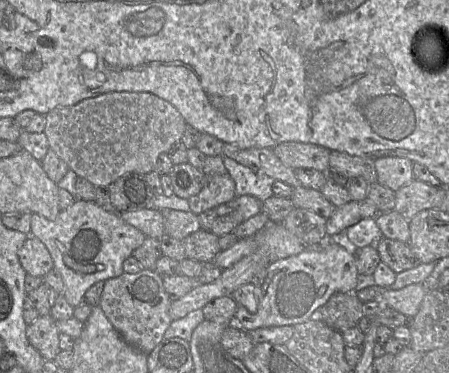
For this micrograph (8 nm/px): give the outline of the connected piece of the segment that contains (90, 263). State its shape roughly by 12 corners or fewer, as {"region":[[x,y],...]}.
{"region":[[81,199],[55,220],[32,213],[73,307],[124,273],[146,238]]}

